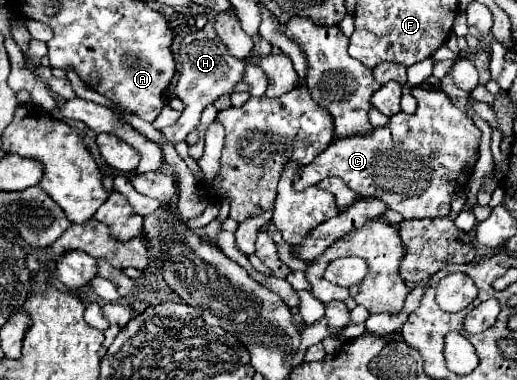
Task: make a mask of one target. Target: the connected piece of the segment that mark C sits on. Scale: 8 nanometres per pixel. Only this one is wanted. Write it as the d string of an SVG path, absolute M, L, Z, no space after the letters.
M413 86L411 94L417 100L415 114L393 114L387 126L373 128L371 134L351 134L347 138L335 140L325 152L321 152L311 164L303 166L295 176L295 188L305 190L327 176L339 176L345 184L365 198L379 198L387 208L399 212L403 218L443 218L449 216L451 200L455 190L463 190L471 178L473 158L479 152L481 132L471 118L453 102L441 88L423 88Z

